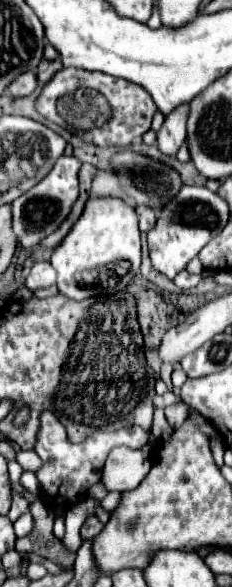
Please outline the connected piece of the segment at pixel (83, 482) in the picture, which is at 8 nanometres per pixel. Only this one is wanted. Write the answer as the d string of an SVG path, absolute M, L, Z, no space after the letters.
M49 410L41 414L41 428L37 432L35 452L39 454L43 466L35 472L35 476L41 484L41 500L49 508L59 510L59 514L55 518L55 526L53 526L53 534L57 538L63 538L63 534L65 534L65 524L63 524L65 510L69 510L75 502L85 498L87 490L101 480L101 472L103 472L103 464L107 460L107 454L115 446L141 448L147 442L149 442L149 434L145 430L141 430L141 426L127 426L127 428L121 428L115 432L95 432L83 442L71 444L71 440L67 438L67 430L63 430L63 424L59 422L59 418L55 418L55 414L51 414Z

